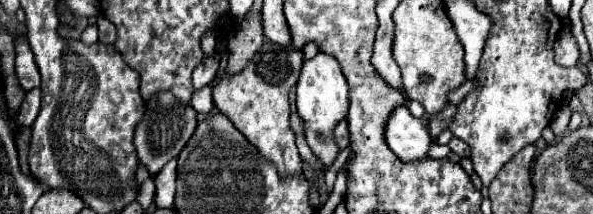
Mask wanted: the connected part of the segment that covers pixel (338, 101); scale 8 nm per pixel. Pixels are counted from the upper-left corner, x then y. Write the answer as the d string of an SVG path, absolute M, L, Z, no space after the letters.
M317 53L315 57L307 59L301 69L301 77L297 81L297 113L305 121L305 139L313 153L321 159L325 169L335 161L339 147L333 141L333 127L347 115L349 109L349 93L347 81L341 73L341 67L335 57L327 53Z

